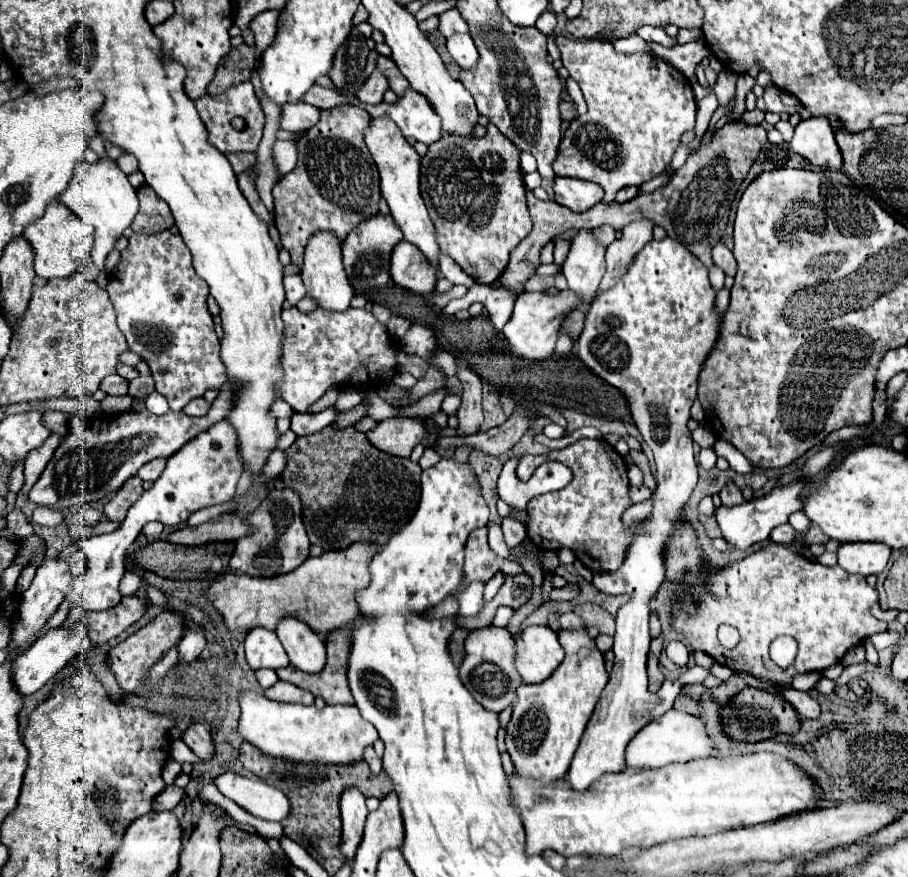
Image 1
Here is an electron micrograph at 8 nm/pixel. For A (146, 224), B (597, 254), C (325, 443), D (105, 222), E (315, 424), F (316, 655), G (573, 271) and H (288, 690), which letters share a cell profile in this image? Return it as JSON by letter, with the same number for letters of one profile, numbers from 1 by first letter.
{"A":1,"B":2,"C":3,"D":4,"E":5,"F":6,"G":2,"H":7}

